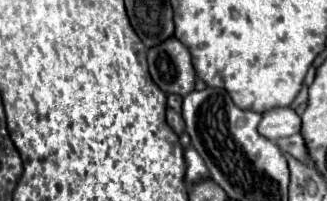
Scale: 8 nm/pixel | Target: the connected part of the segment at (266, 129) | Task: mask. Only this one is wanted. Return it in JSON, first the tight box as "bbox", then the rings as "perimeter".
{"bbox":[258,107,300,141],"perimeter":[[[292,107],[272,109],[272,115],[264,115],[258,133],[270,141],[278,141],[280,137],[288,137],[300,133],[300,117]]]}

